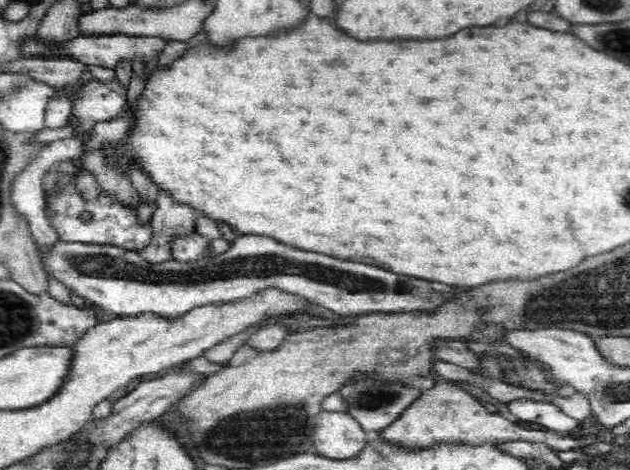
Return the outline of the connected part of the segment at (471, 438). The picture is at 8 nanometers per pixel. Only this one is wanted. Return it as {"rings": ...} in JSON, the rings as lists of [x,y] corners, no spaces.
{"rings":[[[446,380],[437,382],[430,390],[422,391],[418,400],[412,403],[398,420],[378,432],[377,436],[385,438],[395,445],[413,446],[414,448],[439,442],[442,444],[464,442],[466,445],[479,445],[486,444],[487,441],[505,443],[513,440],[544,443],[560,452],[577,449],[581,446],[573,436],[567,436],[551,429],[545,430],[542,427],[524,429],[511,417],[495,416],[464,388],[450,384]]]}

